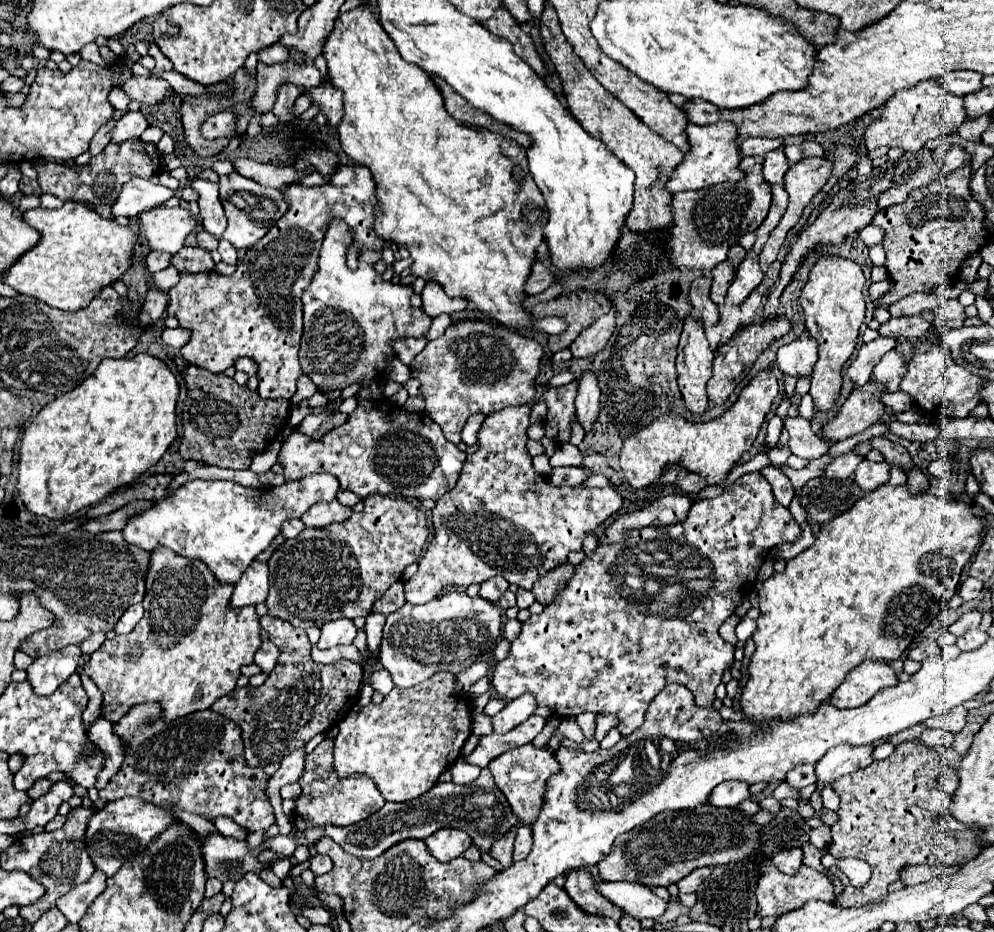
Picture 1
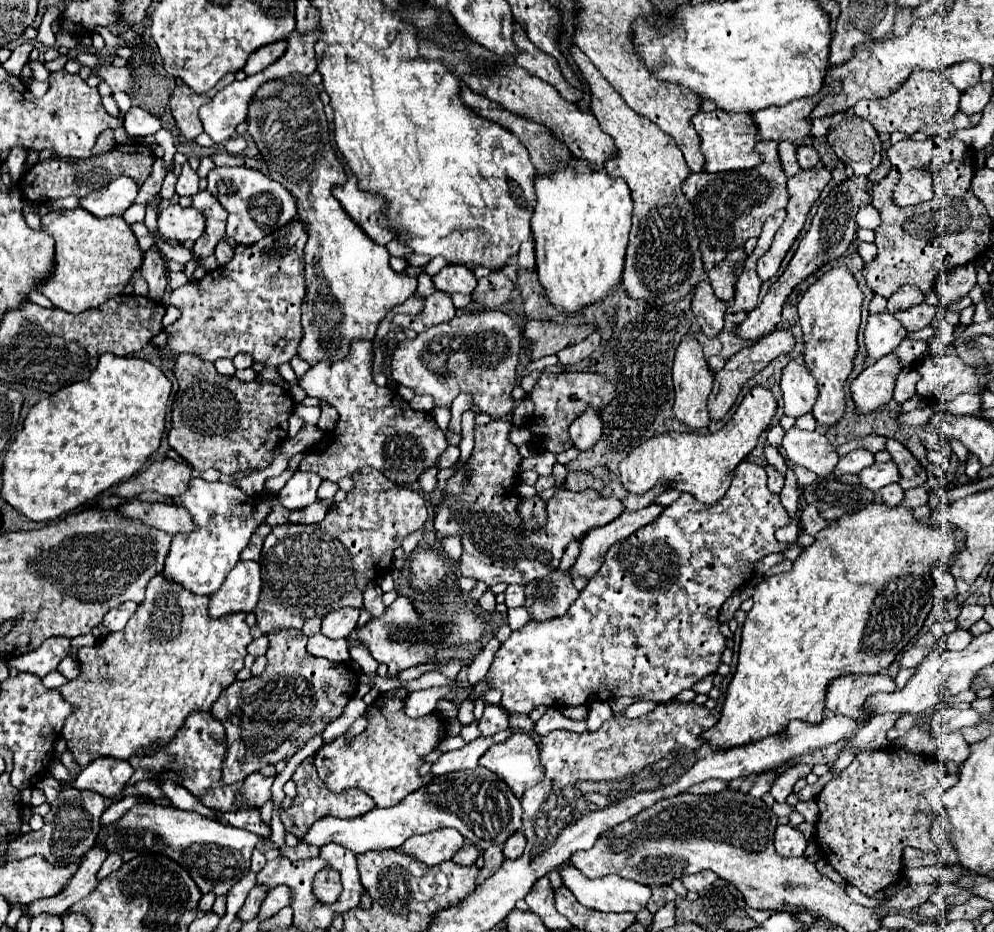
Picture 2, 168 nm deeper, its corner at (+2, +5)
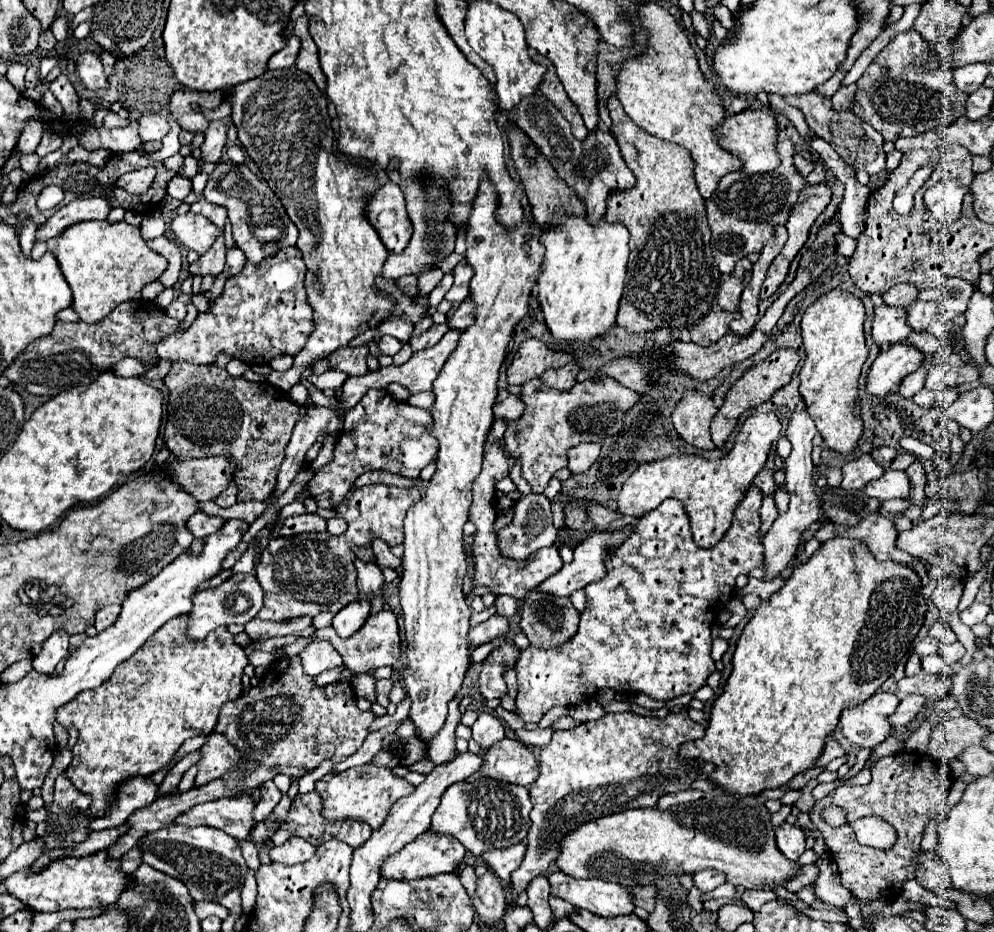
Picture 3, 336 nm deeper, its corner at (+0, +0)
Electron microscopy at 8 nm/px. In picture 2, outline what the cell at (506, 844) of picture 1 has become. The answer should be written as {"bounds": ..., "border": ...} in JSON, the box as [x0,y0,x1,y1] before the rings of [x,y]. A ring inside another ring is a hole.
{"bounds":[478,845,504,883],"border":[[[494,845],[494,847],[488,847],[484,851],[484,867],[480,871],[480,877],[478,877],[478,883],[484,879],[484,877],[490,877],[504,861],[504,853],[502,853],[502,847],[500,845]]]}

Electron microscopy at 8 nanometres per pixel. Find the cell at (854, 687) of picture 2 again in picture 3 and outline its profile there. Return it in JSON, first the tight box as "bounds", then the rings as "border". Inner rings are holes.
{"bounds":[840,692,898,750],"border":[[[876,692],[864,704],[844,710],[840,718],[840,730],[848,742],[874,750],[892,734],[890,716],[898,708],[898,696],[888,692]]]}

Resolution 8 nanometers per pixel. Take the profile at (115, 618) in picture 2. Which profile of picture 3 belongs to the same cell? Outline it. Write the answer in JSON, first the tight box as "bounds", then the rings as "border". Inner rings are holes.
{"bounds":[96,604,120,632],"border":[[[108,604],[108,606],[104,606],[98,614],[96,614],[96,630],[98,632],[102,632],[104,628],[108,628],[108,626],[112,626],[112,620],[116,620],[116,616],[120,614],[120,606],[116,606],[116,604]]]}

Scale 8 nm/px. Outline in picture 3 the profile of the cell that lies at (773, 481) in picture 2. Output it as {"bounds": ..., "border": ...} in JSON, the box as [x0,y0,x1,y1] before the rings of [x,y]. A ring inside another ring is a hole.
{"bounds":[758,496,778,536],"border":[[[766,496],[764,502],[762,502],[762,508],[760,508],[760,520],[762,520],[762,524],[760,524],[758,534],[764,536],[764,534],[770,530],[772,522],[774,522],[776,518],[778,518],[778,510],[776,510],[774,498],[772,498],[772,496]]]}

